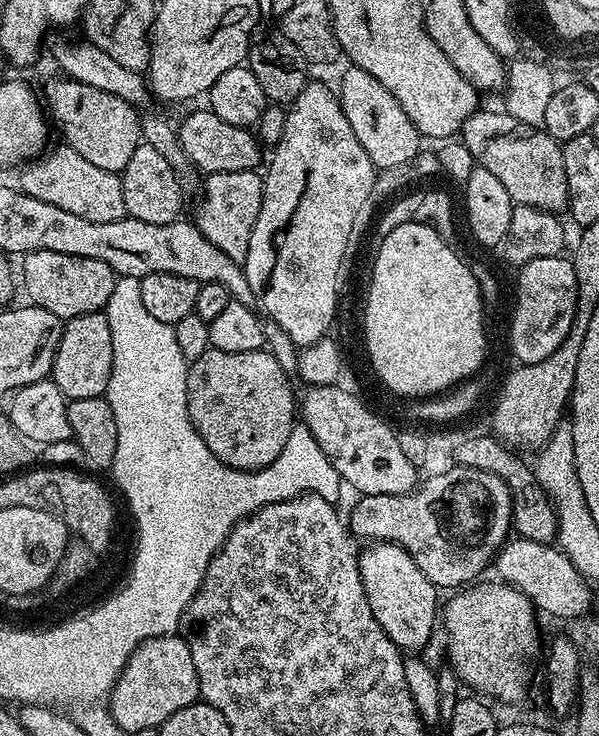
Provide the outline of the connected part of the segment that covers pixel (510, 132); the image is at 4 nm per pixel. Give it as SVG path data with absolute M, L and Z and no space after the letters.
M478 110L464 123L462 142L470 150L473 161L479 167L490 170L502 186L506 186L506 194L510 194L513 205L534 206L538 210L546 210L557 214L563 213L568 206L568 187L566 186L566 162L561 141L544 131L543 127L532 127L520 122L508 111L484 112Z

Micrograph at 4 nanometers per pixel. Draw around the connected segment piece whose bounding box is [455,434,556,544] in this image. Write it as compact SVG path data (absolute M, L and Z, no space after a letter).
M495 435L468 436L456 444L455 463L461 468L486 470L508 484L508 489L512 491L512 526L519 539L543 544L553 543L556 540L556 507L536 480L536 473L529 461L527 464L516 456L519 455Z

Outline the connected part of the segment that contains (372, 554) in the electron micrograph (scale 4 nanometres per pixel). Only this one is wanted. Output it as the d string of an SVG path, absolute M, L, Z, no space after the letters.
M372 542L359 553L360 577L370 610L378 618L378 626L394 642L401 653L416 654L428 644L432 631L438 628L438 604L436 608L436 585L418 570L412 555L398 544Z

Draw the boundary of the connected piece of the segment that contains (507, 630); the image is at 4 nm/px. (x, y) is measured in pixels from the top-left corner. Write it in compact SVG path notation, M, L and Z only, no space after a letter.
M503 582L480 584L457 591L456 596L442 608L442 632L448 635L448 660L456 676L473 688L481 697L493 696L504 704L516 704L528 692L532 680L532 656L541 655L540 628L536 625L538 613L531 602L516 588Z

